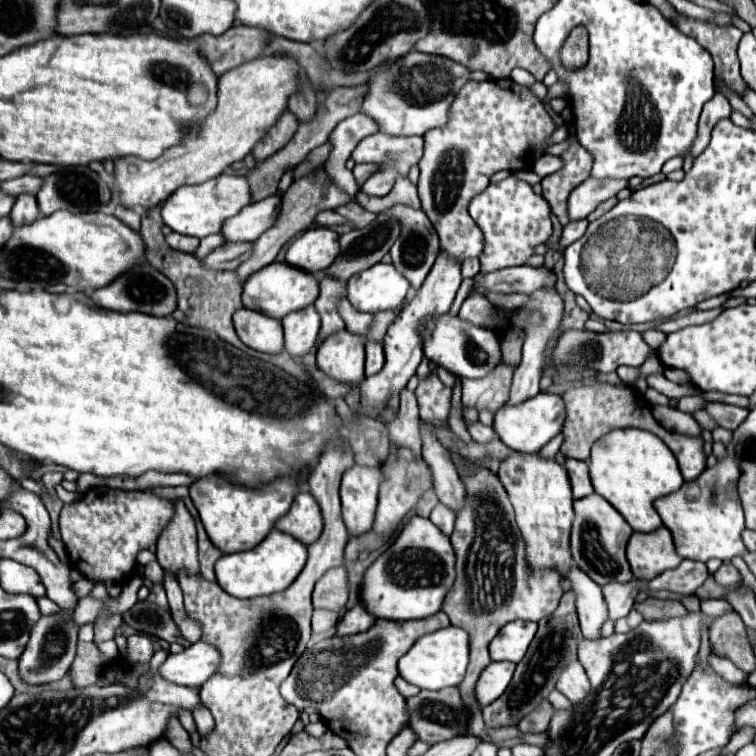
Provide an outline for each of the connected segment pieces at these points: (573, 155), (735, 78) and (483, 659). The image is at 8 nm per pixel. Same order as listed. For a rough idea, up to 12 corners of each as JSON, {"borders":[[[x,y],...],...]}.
{"borders":[[[574,140],[542,196],[566,226],[568,196],[590,176],[592,156]],[[680,14],[676,28],[712,54],[716,80],[748,90],[736,48],[742,32]],[[494,472],[464,476],[450,536],[456,580],[442,610],[470,634],[458,684],[470,698],[512,620],[538,622],[562,596],[530,570]]]}

